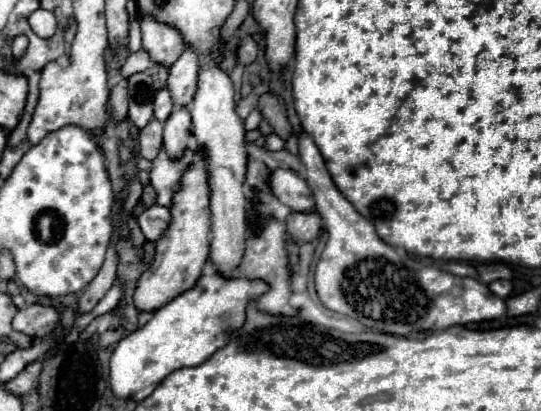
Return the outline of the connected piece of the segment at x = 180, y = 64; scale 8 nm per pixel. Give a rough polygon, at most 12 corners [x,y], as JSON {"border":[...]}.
{"border":[[193,48],[169,68],[167,88],[175,106],[197,90],[199,58]]}

